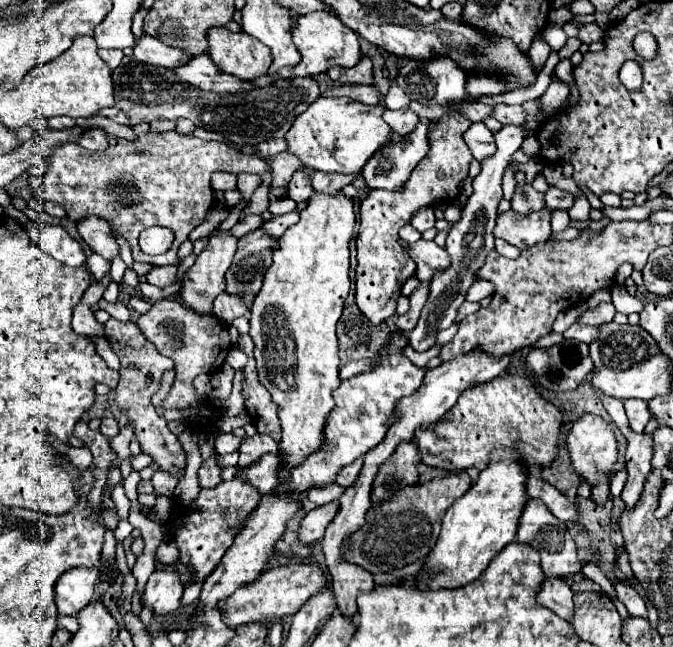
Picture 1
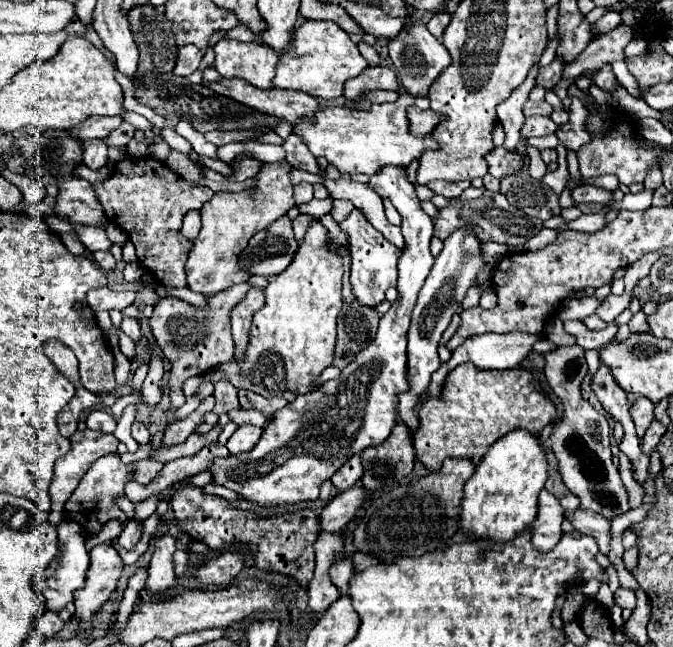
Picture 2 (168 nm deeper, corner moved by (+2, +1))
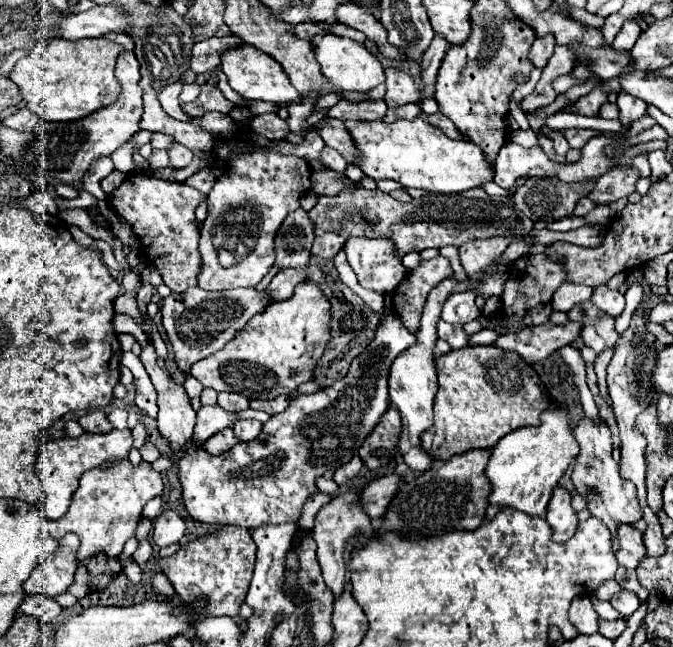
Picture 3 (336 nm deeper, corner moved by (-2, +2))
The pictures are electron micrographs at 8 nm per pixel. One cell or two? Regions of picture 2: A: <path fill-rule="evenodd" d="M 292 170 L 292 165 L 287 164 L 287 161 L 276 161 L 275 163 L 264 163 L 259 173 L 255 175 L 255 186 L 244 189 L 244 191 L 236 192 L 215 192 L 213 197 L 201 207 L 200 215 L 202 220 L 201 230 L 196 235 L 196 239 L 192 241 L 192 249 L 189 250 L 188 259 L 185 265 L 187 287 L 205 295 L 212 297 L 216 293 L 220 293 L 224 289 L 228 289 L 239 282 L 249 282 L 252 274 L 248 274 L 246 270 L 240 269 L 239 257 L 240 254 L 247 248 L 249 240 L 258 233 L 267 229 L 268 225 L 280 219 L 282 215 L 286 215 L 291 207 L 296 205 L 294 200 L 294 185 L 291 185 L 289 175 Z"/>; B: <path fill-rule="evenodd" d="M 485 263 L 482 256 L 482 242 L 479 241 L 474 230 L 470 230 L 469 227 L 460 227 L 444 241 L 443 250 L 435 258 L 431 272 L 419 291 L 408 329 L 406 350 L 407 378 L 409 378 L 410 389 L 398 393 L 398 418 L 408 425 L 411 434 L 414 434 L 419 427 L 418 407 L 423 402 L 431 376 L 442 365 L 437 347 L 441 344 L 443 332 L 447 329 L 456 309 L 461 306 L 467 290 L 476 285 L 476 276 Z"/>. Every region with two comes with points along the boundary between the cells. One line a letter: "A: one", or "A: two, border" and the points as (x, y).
A: one
B: one

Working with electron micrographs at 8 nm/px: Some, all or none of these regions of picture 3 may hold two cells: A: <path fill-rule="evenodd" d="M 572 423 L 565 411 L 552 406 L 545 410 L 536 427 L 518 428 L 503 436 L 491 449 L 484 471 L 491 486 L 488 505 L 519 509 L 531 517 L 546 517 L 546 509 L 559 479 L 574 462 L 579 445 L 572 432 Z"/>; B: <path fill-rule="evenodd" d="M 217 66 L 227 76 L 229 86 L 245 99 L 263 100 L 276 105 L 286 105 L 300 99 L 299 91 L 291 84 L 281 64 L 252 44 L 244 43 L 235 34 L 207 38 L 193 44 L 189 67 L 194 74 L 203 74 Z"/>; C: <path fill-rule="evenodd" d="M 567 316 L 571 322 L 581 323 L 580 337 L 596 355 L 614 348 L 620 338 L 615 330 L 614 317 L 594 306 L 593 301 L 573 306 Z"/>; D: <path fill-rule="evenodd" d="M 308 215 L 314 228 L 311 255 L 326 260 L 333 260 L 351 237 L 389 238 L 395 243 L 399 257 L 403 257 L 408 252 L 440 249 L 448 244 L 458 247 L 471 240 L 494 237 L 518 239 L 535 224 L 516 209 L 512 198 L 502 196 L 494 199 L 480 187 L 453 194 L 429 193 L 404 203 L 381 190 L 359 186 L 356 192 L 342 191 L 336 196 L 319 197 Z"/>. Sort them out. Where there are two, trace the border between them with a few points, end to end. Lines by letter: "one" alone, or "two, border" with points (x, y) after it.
A: one
B: two, border (243, 42), (228, 48), (220, 56), (220, 66)
C: one
D: one

